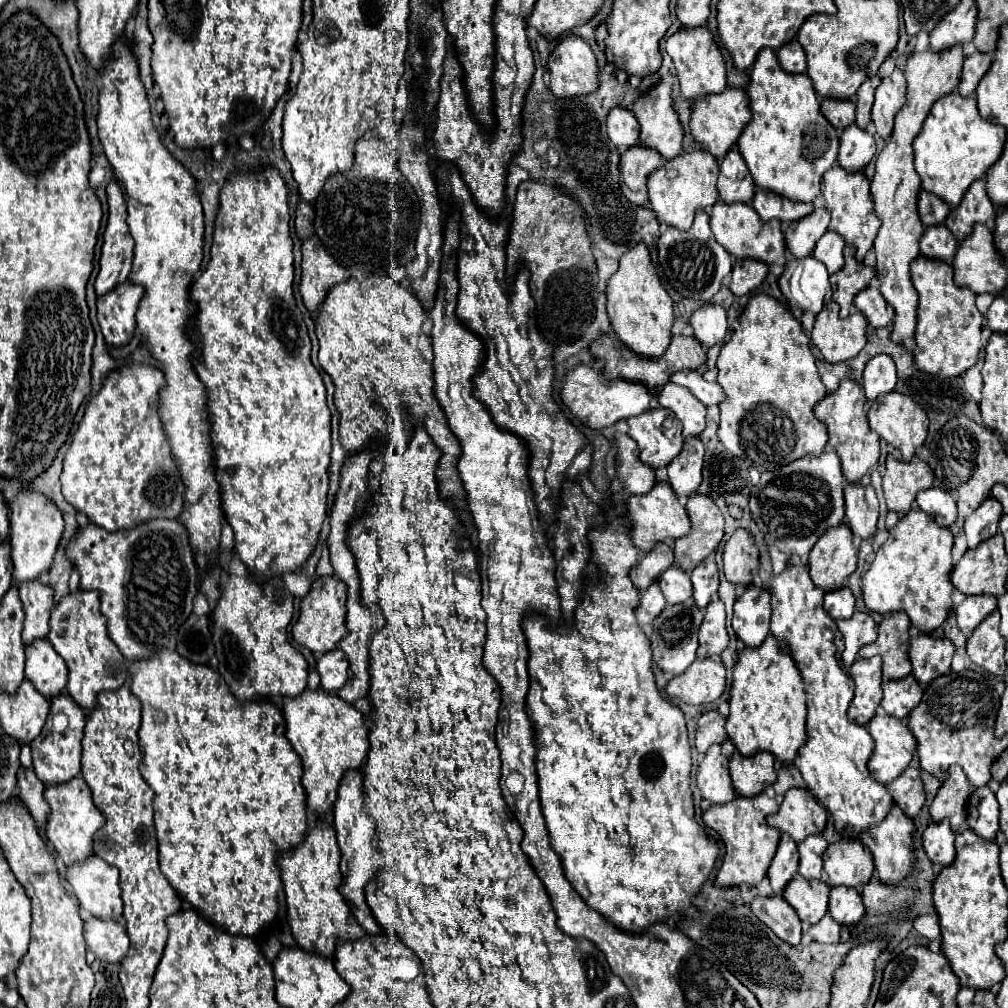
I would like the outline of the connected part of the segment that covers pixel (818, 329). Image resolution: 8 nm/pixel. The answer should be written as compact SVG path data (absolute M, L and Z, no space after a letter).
M829 301L817 315L811 331L813 345L823 353L825 361L839 363L853 359L867 343L867 319L863 313L853 311L849 317L839 317L839 305Z

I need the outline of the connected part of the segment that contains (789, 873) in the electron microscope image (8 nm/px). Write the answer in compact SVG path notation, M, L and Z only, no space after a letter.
M781 835L777 853L775 853L775 857L771 861L771 867L767 871L767 877L771 881L771 887L773 887L773 891L777 895L781 895L783 889L785 889L785 885L795 877L797 865L799 865L797 843L791 837Z

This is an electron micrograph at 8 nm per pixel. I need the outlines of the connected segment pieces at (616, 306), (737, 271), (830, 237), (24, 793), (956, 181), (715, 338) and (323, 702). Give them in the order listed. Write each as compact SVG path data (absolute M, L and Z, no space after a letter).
M643 243L627 251L619 261L619 269L611 275L607 283L607 315L617 337L631 351L637 351L641 357L663 357L671 343L673 301L663 289Z
M735 259L729 289L733 295L747 295L757 289L767 275L767 265L757 259Z
M827 231L819 241L817 241L817 247L813 251L813 257L819 259L829 273L835 273L843 267L843 247L845 247L845 241L839 233L835 231Z
M21 767L19 769L19 777L17 777L17 785L19 785L19 793L21 793L21 801L27 803L27 809L29 813L33 815L37 827L39 827L39 833L43 835L43 825L45 825L45 817L47 817L47 811L49 811L49 805L43 797L43 791L45 791L45 785L39 783L37 775L33 769L27 769L27 767Z
M949 93L933 105L929 117L925 119L923 131L913 141L915 171L919 173L925 189L919 193L919 217L925 227L941 225L949 213L949 207L955 209L961 203L967 187L975 179L981 179L987 169L999 159L1005 145L1005 135L1007 133L1003 125L985 121L979 115L975 97Z
M707 303L689 317L689 325L693 329L695 339L699 339L703 345L711 347L715 343L723 343L727 333L725 309L721 305Z
M321 687L315 691L303 691L299 699L281 699L281 703L287 721L285 735L303 761L303 787L307 791L309 811L323 819L333 809L343 775L365 763L365 755L369 751L365 715Z

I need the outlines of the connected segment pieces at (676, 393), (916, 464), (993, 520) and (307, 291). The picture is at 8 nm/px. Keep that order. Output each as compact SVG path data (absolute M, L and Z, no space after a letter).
M667 383L659 391L657 401L661 407L673 411L675 417L683 423L683 435L685 437L695 437L695 435L699 435L699 431L705 429L707 409L687 389L683 389L675 383Z
M887 455L885 467L883 493L887 507L897 513L907 513L913 507L915 495L931 487L933 471L919 457L913 457L909 463L905 463L897 461L893 455Z
M987 497L979 509L975 509L963 525L965 537L969 547L977 547L981 541L993 537L997 533L999 527L999 519L1001 519L1003 511L999 507L999 501L995 497Z
M317 237L303 241L303 277L301 277L301 297L309 313L315 317L329 289L347 281L351 275L323 249Z

